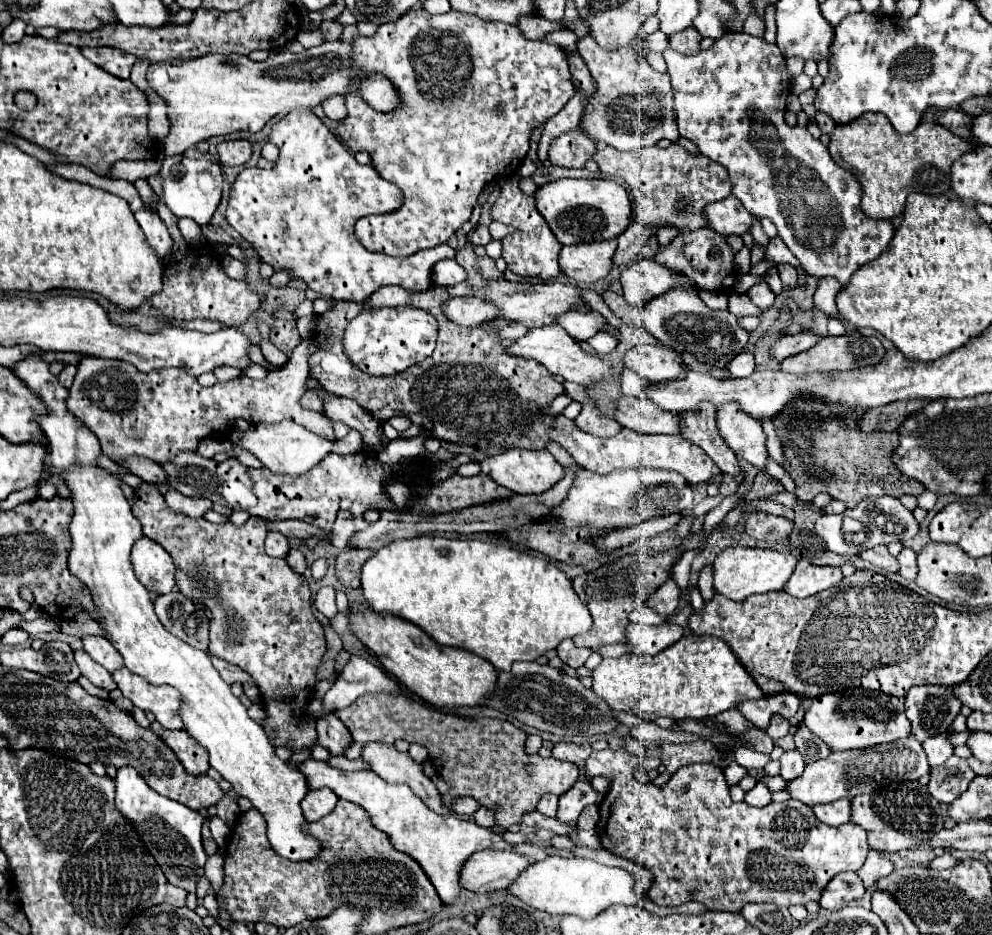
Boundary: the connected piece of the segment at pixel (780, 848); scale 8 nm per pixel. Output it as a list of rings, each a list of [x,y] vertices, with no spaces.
[[[601,750],[593,752],[585,762],[585,778],[607,776],[611,788],[599,804],[597,834],[601,846],[613,856],[631,860],[653,874],[649,898],[659,906],[679,906],[689,900],[703,902],[711,910],[739,912],[749,902],[773,902],[779,906],[807,904],[821,898],[827,882],[845,870],[857,872],[869,852],[867,834],[861,826],[847,822],[831,828],[817,822],[811,806],[787,800],[781,804],[767,804],[753,808],[745,802],[733,802],[727,790],[725,774],[715,764],[687,764],[676,771],[665,786],[641,784],[635,780],[633,770],[645,758],[633,756],[627,750]]]

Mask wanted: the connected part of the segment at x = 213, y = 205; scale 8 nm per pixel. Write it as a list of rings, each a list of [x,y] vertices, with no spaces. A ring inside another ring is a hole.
[[[183,154],[167,156],[161,164],[161,176],[163,176],[163,190],[165,190],[165,204],[175,216],[189,216],[199,226],[209,224],[213,212],[219,206],[221,200],[221,186],[223,186],[223,172],[221,164],[211,160],[193,160]]]

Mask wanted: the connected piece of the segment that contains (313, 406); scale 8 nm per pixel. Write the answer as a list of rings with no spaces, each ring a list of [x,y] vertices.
[[[307,390],[303,396],[301,396],[301,406],[303,408],[309,408],[313,412],[323,412],[323,398],[319,392],[315,390]]]

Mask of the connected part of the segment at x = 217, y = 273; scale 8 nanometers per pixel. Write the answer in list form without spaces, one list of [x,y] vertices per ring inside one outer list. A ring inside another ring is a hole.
[[[203,246],[199,252],[191,252],[177,270],[165,270],[161,294],[151,296],[151,306],[157,308],[167,318],[209,318],[225,322],[227,326],[239,326],[247,318],[259,312],[259,294],[249,288],[243,280],[229,278],[209,246]]]

